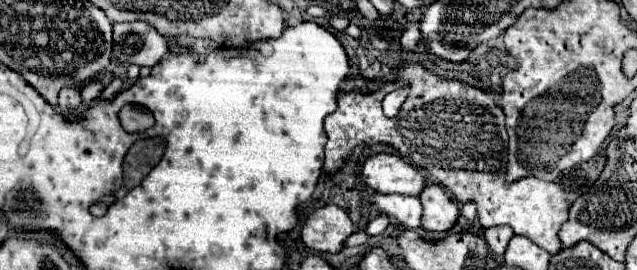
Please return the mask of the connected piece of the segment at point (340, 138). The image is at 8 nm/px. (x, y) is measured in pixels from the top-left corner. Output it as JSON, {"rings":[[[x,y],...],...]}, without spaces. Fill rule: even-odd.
{"rings":[[[413,62],[405,66],[405,70],[401,72],[401,78],[399,78],[397,82],[389,82],[389,84],[385,84],[385,86],[381,88],[381,92],[353,92],[353,90],[351,90],[351,92],[345,92],[345,94],[337,100],[339,108],[337,108],[333,114],[329,114],[329,116],[325,118],[327,144],[325,144],[325,164],[323,164],[323,172],[325,172],[325,174],[335,174],[337,170],[341,170],[343,164],[351,158],[353,148],[355,148],[357,144],[363,144],[363,146],[389,144],[389,146],[393,146],[399,154],[403,154],[403,158],[411,160],[411,164],[415,164],[417,168],[425,170],[425,172],[427,172],[431,178],[435,178],[441,186],[445,186],[447,190],[451,190],[451,194],[453,194],[459,202],[475,200],[475,204],[477,204],[477,218],[479,218],[481,228],[493,228],[493,226],[503,226],[503,224],[507,224],[507,226],[511,226],[511,228],[515,230],[515,234],[529,236],[529,240],[533,240],[537,246],[541,246],[541,248],[547,250],[549,254],[557,254],[559,250],[563,250],[563,244],[561,244],[557,232],[559,232],[561,224],[567,222],[567,216],[569,216],[569,204],[567,204],[565,191],[561,186],[557,186],[557,184],[553,184],[553,182],[545,182],[545,180],[537,180],[537,178],[523,178],[523,180],[519,180],[519,182],[515,182],[515,184],[507,184],[507,182],[503,180],[503,172],[505,172],[505,164],[507,164],[507,132],[505,132],[505,116],[503,116],[501,108],[495,104],[495,100],[493,100],[485,90],[465,86],[465,84],[461,84],[461,82],[457,82],[457,80],[445,80],[445,78],[439,78],[439,76],[435,76],[435,74],[429,74],[425,68],[421,68],[419,64],[413,64]],[[397,82],[401,82],[401,86],[403,86],[403,84],[409,86],[409,94],[407,94],[407,98],[405,98],[405,102],[403,102],[403,108],[401,108],[399,116],[395,116],[395,118],[385,118],[385,116],[383,116],[383,110],[381,110],[381,100],[383,100],[385,94],[389,94],[391,90],[397,88]]]}

